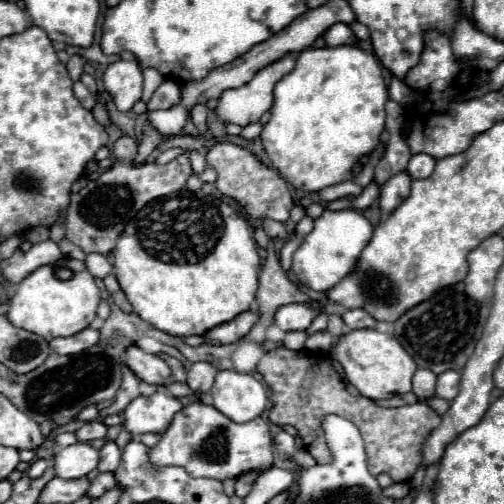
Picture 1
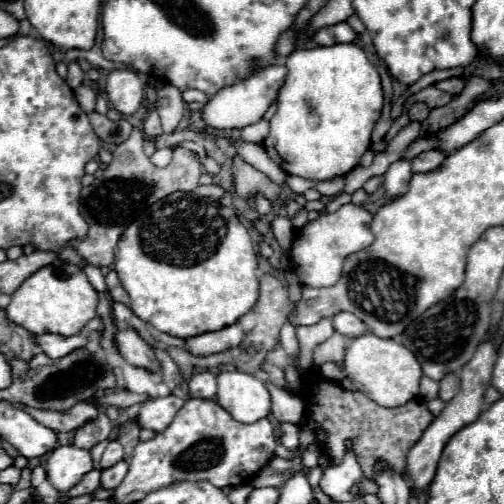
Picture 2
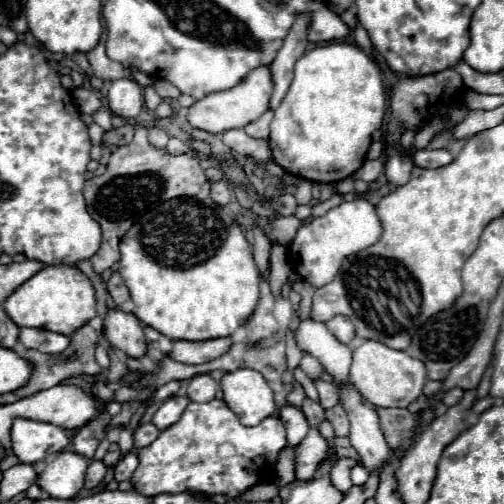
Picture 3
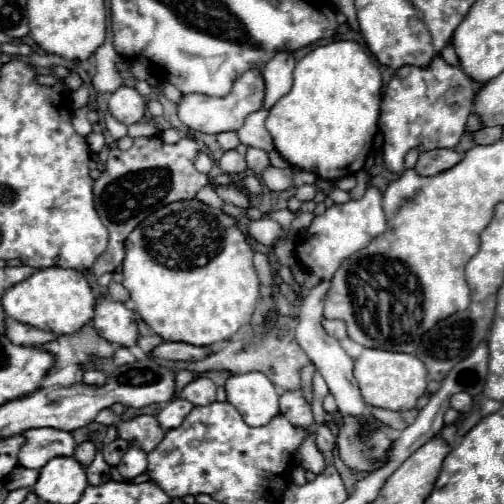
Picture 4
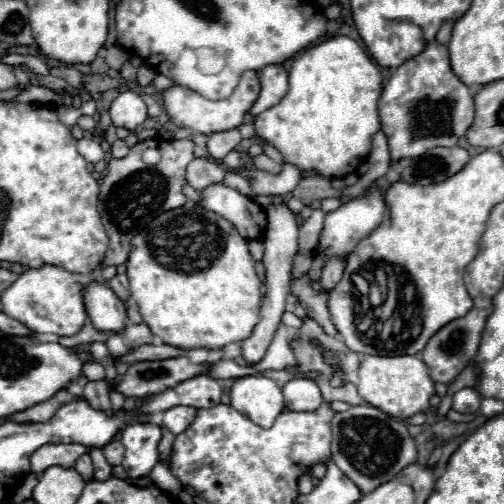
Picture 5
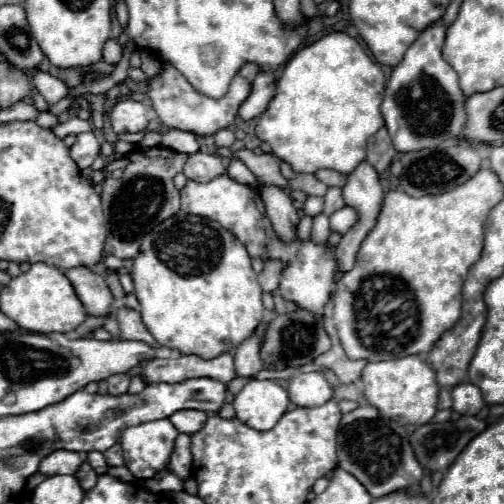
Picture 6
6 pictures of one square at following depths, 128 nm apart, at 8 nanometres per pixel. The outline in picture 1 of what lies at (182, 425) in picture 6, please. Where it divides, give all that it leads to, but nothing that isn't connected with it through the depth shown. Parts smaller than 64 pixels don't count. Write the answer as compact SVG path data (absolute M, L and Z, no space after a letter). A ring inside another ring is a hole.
M154 392L150 396L138 396L124 410L126 422L124 428L132 436L140 436L146 432L162 434L176 412L182 410L182 402L166 392Z

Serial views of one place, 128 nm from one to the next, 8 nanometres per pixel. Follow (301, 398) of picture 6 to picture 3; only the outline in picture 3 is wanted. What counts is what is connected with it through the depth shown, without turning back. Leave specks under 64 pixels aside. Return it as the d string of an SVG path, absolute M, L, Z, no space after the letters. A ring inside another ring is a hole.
M282 406L280 420L284 422L286 440L290 446L300 444L304 440L304 436L308 434L308 422L306 422L306 416L302 414L302 410L298 410L294 406Z

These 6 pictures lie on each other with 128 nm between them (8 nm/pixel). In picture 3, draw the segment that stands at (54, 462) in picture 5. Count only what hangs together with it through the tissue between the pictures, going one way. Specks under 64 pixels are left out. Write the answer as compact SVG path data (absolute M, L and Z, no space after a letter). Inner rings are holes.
M16 418L10 428L12 450L24 464L42 462L58 454L70 440L60 426Z

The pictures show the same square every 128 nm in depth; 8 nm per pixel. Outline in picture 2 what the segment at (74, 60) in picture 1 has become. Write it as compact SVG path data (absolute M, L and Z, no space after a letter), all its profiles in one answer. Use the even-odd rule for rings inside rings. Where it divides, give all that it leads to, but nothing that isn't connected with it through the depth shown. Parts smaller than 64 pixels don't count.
M70 62L68 64L68 76L66 76L68 86L70 88L78 88L80 82L82 82L82 78L84 78L84 70L80 68L80 64L78 62Z

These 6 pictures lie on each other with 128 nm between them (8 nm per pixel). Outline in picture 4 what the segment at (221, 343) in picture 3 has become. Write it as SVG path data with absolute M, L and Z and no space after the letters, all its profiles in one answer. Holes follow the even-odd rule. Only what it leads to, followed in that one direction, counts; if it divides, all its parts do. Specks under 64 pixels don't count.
M162 342L158 348L154 348L152 356L156 358L164 358L164 360L202 360L204 356L208 356L208 348L206 346L192 346L186 342Z

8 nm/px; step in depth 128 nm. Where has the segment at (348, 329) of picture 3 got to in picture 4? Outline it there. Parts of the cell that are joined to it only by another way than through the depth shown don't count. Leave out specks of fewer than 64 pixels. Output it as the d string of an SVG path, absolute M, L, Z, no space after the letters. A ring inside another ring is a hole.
M322 320L322 326L324 326L324 330L326 330L330 336L334 336L334 338L338 338L338 340L348 338L348 334L346 334L346 324L344 324L342 320L332 320L332 322Z

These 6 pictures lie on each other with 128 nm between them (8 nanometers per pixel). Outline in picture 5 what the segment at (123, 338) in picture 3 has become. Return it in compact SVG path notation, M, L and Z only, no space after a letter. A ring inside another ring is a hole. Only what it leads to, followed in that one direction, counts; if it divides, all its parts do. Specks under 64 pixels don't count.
M90 282L84 288L86 312L100 332L122 332L128 324L124 302L108 288L108 284Z

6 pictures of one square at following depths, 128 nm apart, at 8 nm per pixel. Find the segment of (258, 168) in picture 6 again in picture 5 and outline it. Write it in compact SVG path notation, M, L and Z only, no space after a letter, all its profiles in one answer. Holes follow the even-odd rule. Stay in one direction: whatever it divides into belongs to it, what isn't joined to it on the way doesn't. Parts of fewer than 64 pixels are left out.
M284 164L280 174L268 174L256 168L248 168L252 174L252 190L256 196L266 194L266 196L284 196L290 194L298 182L302 180L302 170L296 168L294 164Z

